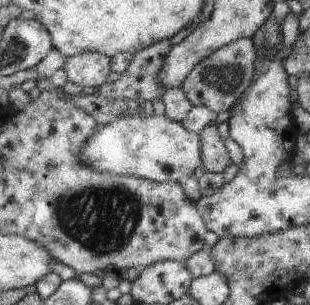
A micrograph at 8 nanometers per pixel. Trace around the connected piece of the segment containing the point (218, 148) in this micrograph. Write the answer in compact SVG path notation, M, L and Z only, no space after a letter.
M214 122L210 123L199 131L199 136L202 138L202 168L206 172L222 176L223 171L231 162L215 125Z

